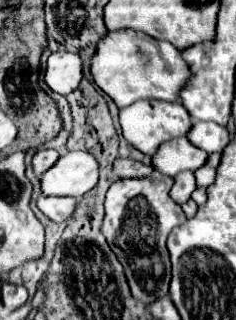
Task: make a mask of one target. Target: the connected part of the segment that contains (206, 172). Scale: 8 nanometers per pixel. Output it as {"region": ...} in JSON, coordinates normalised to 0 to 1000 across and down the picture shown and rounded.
{"region":[[[932,478],[890,484],[881,509],[873,509],[856,528],[831,534],[831,584],[856,584],[856,591],[890,584],[890,578],[907,572],[907,559],[915,559],[915,528],[924,528],[924,516],[932,516]]]}

